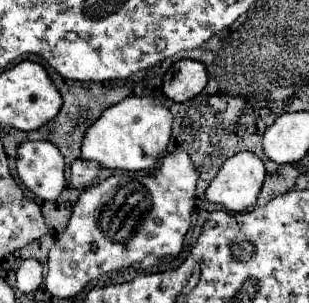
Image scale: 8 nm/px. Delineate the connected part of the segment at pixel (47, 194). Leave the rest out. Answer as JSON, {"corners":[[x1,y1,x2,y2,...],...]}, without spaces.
{"corners":[[26,141,16,157,20,181,40,199,54,201,64,189,64,157,50,141]]}

